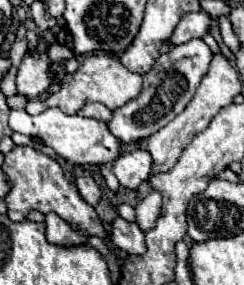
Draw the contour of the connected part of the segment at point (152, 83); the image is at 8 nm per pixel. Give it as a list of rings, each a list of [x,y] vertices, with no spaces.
[[[194,38],[180,46],[164,46],[152,70],[144,74],[144,90],[140,92],[140,96],[112,112],[112,118],[106,122],[110,126],[110,132],[122,144],[138,144],[140,140],[158,132],[176,114],[180,114],[186,108],[186,104],[192,100],[200,80],[208,72],[210,60],[212,60],[212,50],[200,38]]]

